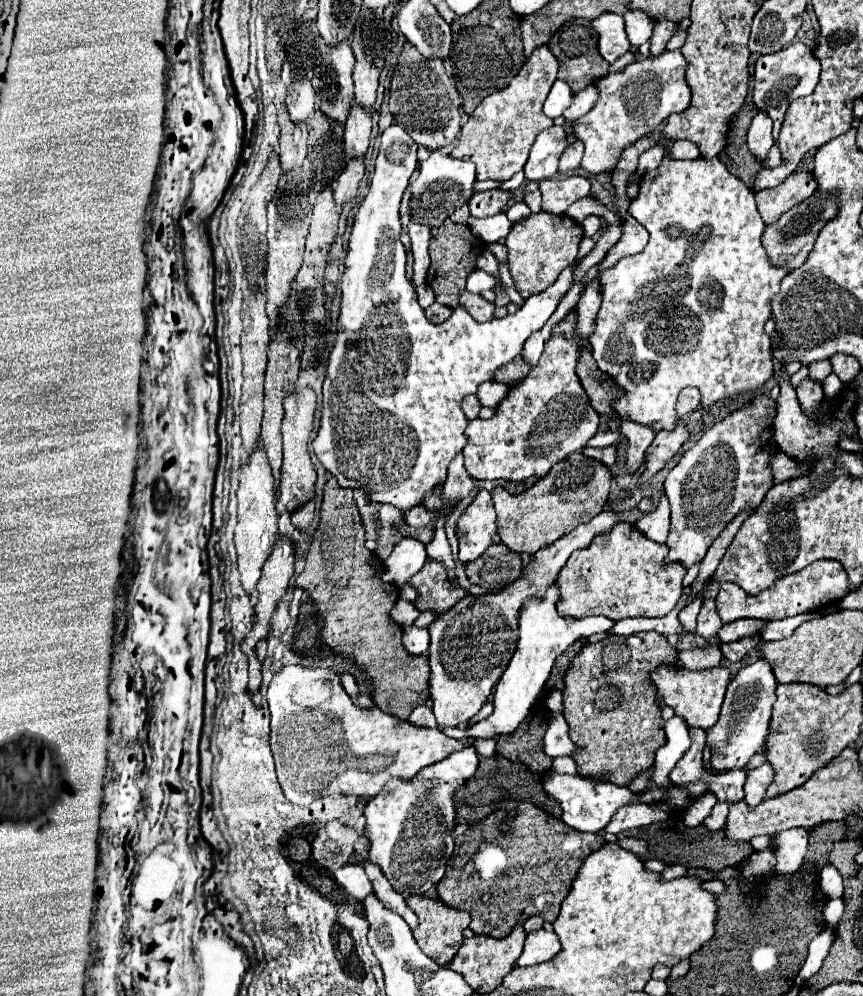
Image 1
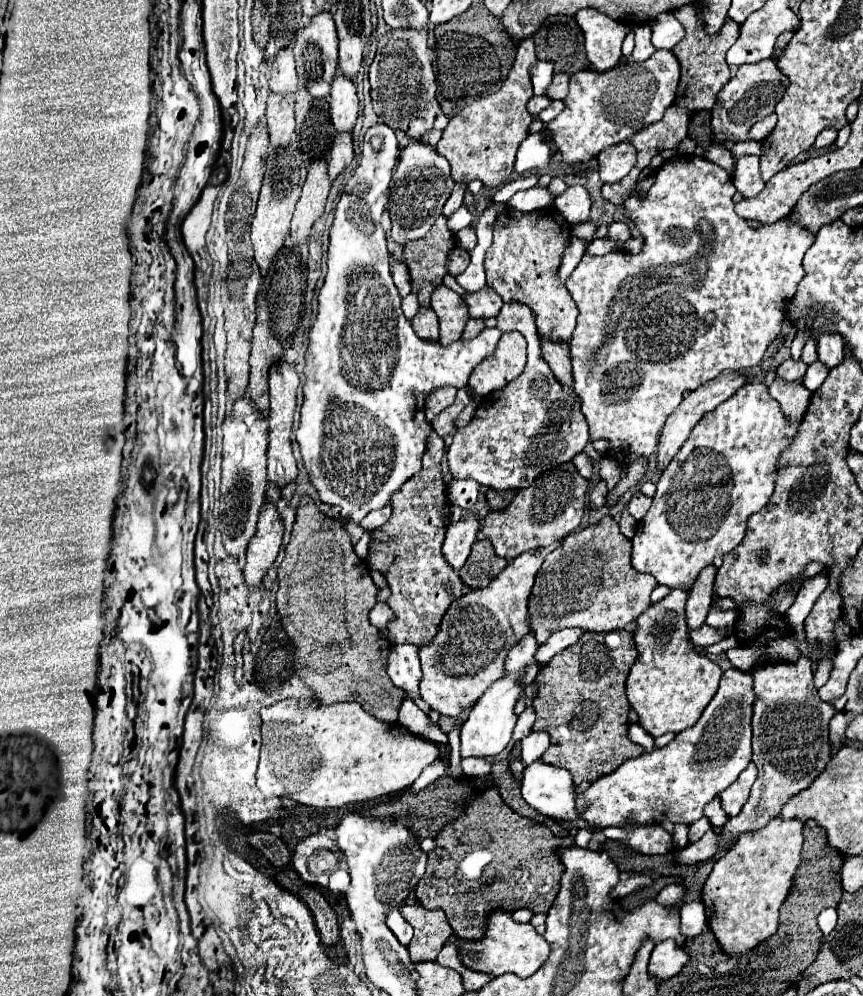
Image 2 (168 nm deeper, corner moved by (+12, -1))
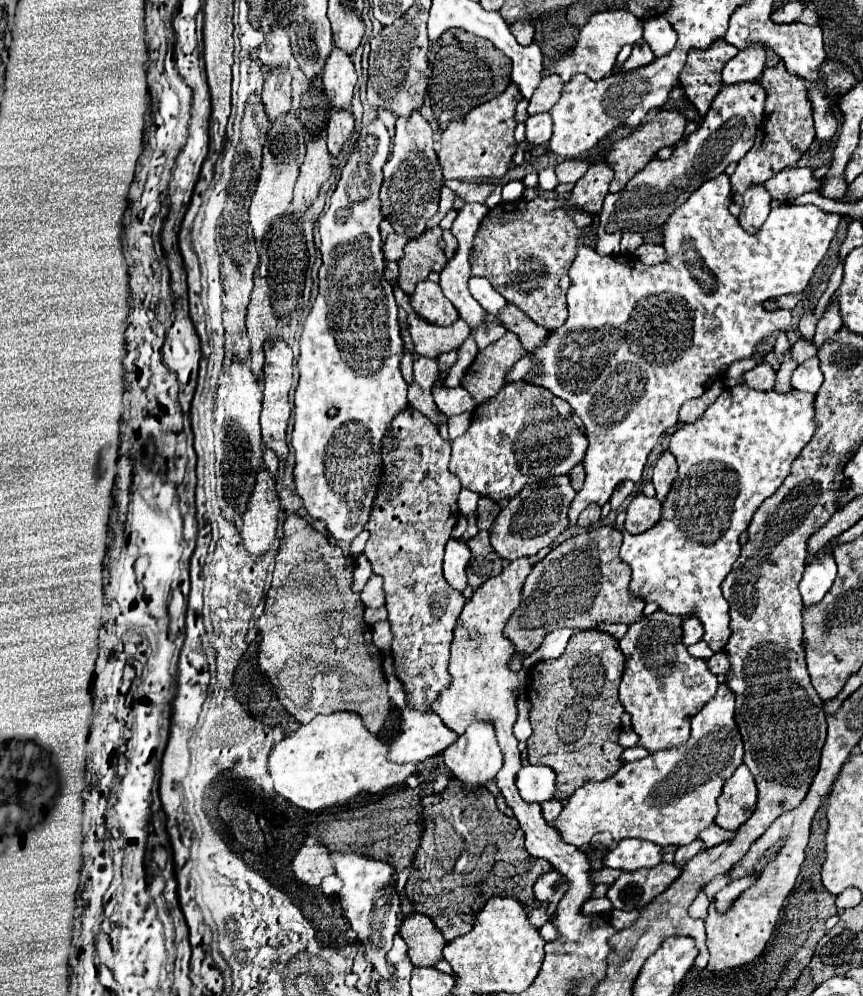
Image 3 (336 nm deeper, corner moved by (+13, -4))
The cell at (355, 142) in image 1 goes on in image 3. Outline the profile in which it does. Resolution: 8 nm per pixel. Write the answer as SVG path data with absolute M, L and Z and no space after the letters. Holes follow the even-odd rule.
M332 48L322 72L322 82L332 108L348 110L352 104L352 90L356 86L356 70L350 54L340 48Z

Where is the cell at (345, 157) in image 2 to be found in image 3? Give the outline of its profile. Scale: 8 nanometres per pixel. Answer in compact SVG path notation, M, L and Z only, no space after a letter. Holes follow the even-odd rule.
M334 110L328 118L326 134L328 134L328 150L332 156L336 156L346 142L346 138L354 130L354 116L350 110Z

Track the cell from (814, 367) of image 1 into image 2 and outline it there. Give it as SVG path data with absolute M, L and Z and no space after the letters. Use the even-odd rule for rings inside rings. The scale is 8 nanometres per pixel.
M809 339L809 341L805 343L803 353L801 353L801 359L803 359L807 365L811 365L811 363L817 361L817 345L815 345L813 339Z

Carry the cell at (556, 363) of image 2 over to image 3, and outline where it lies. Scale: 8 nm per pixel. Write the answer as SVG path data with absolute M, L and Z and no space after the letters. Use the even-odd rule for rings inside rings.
M506 304L500 312L498 312L500 322L504 324L504 328L508 328L510 332L514 332L518 336L518 340L522 342L526 352L534 352L538 344L542 344L548 336L548 330L534 324L522 310L518 310L512 304Z

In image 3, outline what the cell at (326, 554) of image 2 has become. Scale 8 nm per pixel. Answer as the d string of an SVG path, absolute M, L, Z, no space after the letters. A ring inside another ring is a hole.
M296 514L286 518L264 614L256 620L258 634L262 636L258 644L258 672L268 676L268 682L276 688L280 704L300 724L308 724L318 714L344 710L358 714L366 724L366 730L376 734L388 718L390 698L382 672L382 654L374 648L372 630L364 622L360 594L352 592L352 572L354 560L344 556L334 542L316 532L304 518Z

